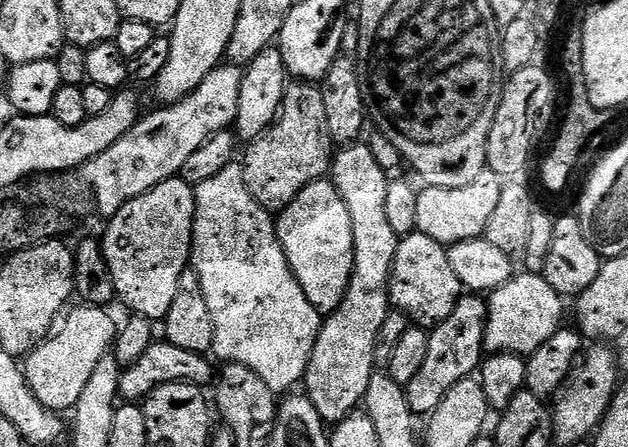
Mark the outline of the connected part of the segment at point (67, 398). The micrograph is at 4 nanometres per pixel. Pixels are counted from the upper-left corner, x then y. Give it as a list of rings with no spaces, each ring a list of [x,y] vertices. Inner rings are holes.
[[[83,303],[77,306],[77,309],[69,308],[54,332],[22,361],[26,383],[38,403],[61,415],[67,414],[67,409],[68,412],[75,410],[78,399],[82,399],[82,390],[90,383],[90,375],[94,375],[94,367],[109,356],[118,328],[107,308]]]

